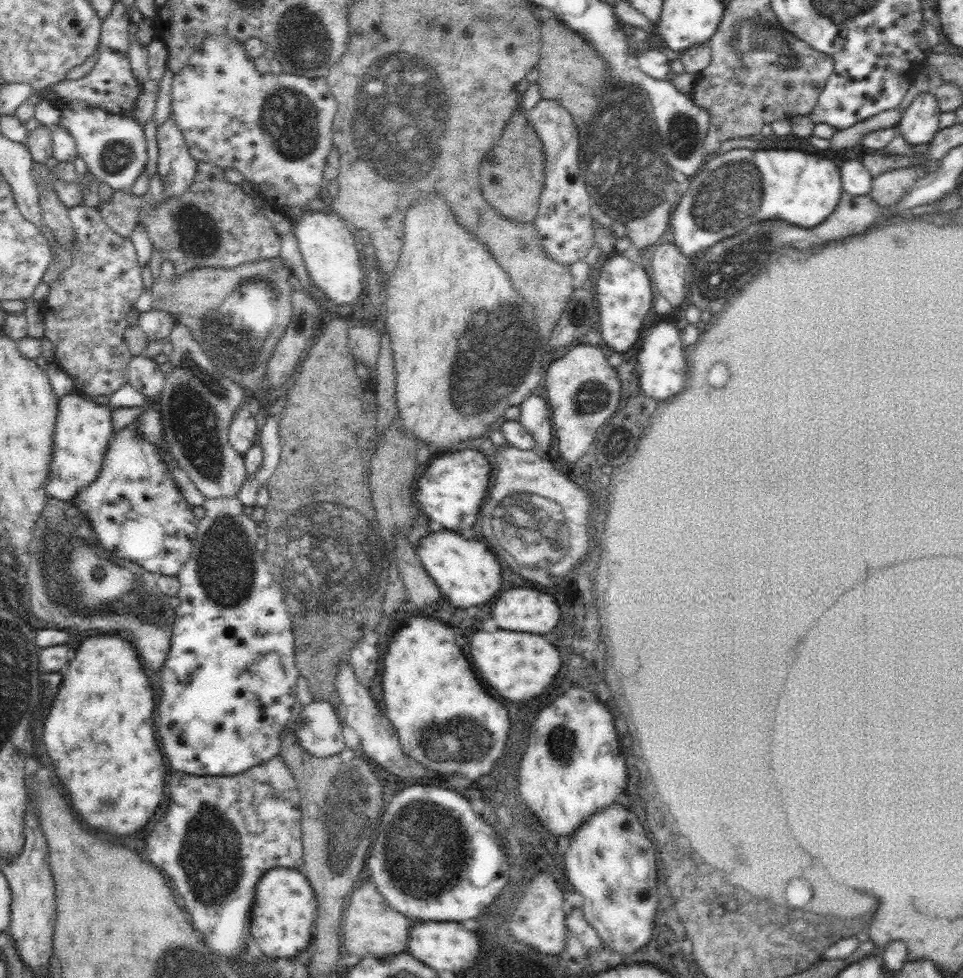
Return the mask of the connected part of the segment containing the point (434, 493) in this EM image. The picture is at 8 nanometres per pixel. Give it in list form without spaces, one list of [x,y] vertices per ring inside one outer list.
[[[459,449],[460,452],[444,454],[434,458],[434,462],[426,468],[422,478],[418,480],[416,490],[416,502],[422,514],[426,514],[430,520],[440,522],[448,530],[466,530],[472,528],[478,520],[482,500],[488,492],[488,476],[490,476],[490,462],[478,450]]]

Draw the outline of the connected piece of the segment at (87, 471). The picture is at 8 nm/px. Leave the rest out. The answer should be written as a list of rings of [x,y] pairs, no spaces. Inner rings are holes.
[[[71,391],[59,399],[58,418],[53,434],[52,458],[50,461],[46,494],[61,501],[71,501],[85,486],[100,474],[109,440],[115,433],[112,412],[105,405],[86,400]]]

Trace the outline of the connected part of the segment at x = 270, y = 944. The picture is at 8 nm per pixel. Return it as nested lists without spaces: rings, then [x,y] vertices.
[[[272,868],[257,882],[251,914],[251,934],[262,952],[275,958],[298,956],[313,940],[318,915],[315,890],[299,869]]]

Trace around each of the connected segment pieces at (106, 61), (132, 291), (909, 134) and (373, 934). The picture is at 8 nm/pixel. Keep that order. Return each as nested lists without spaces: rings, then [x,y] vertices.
[[[102,44],[99,45],[97,51],[98,59],[89,74],[76,81],[63,79],[61,82],[55,83],[51,90],[66,103],[79,100],[85,102],[88,106],[103,108],[109,113],[130,116],[142,88],[131,71],[129,56],[114,52],[110,46]]]
[[[82,205],[77,207],[69,208],[69,217],[71,218],[72,226],[75,230],[75,243],[71,243],[73,246],[72,254],[73,261],[72,265],[68,269],[64,270],[54,283],[50,286],[50,291],[48,294],[48,299],[46,299],[46,305],[41,307],[41,315],[44,318],[45,334],[44,336],[50,340],[55,346],[53,361],[59,365],[62,371],[66,372],[69,377],[73,380],[74,386],[78,390],[82,390],[86,395],[93,396],[110,396],[112,393],[116,392],[123,384],[128,383],[128,363],[132,358],[132,354],[128,349],[128,345],[124,341],[125,330],[129,327],[126,321],[127,314],[130,312],[132,306],[135,306],[137,299],[142,294],[144,284],[142,280],[142,266],[139,265],[137,261],[137,250],[134,243],[130,238],[124,238],[119,234],[116,234],[108,225],[106,226],[106,221],[101,217],[101,215],[88,216],[85,214]]]
[[[936,91],[921,92],[902,112],[898,129],[910,144],[929,144],[939,131],[937,96]]]
[[[371,879],[359,882],[343,908],[340,937],[344,953],[356,954],[358,958],[373,955],[380,959],[407,951],[413,919],[392,908],[379,893]]]

